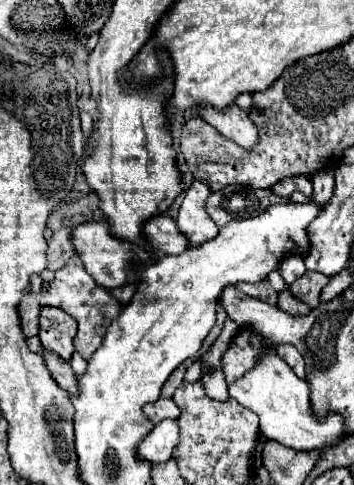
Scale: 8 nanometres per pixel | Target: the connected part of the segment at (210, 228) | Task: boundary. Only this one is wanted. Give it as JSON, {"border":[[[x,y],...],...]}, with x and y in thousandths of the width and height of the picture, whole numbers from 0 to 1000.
{"border":[[[548,371],[548,379],[537,384],[537,392],[525,396],[525,404],[514,412],[497,458],[537,491],[537,507],[599,495],[616,482],[616,466],[593,454],[593,445],[576,433],[576,416],[588,404],[593,404],[593,388],[571,375]]]}

